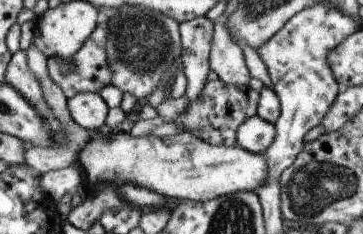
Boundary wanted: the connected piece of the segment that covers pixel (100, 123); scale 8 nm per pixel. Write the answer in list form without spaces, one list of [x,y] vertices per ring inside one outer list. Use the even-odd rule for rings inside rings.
[[[82,92],[68,98],[68,109],[72,119],[84,129],[105,127],[109,107],[98,92]]]

